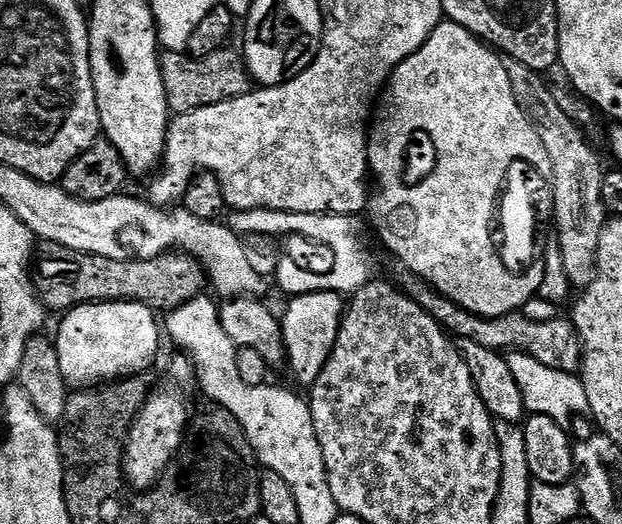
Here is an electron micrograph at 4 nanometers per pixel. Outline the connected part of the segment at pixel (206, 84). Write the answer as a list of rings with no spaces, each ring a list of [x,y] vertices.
[[[225,48],[214,52],[209,58],[194,58],[187,52],[164,52],[160,56],[160,71],[166,88],[168,109],[173,115],[194,112],[210,104],[222,104],[254,88],[252,73],[244,63],[244,55],[239,49]]]

